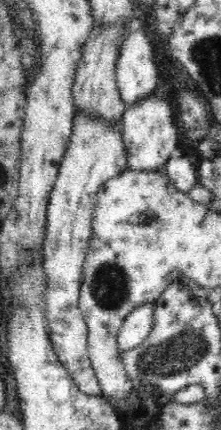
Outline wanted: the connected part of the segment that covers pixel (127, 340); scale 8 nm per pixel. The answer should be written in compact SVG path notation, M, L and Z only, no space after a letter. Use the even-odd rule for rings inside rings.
M154 302L140 305L127 313L116 335L119 353L140 345L154 325Z

